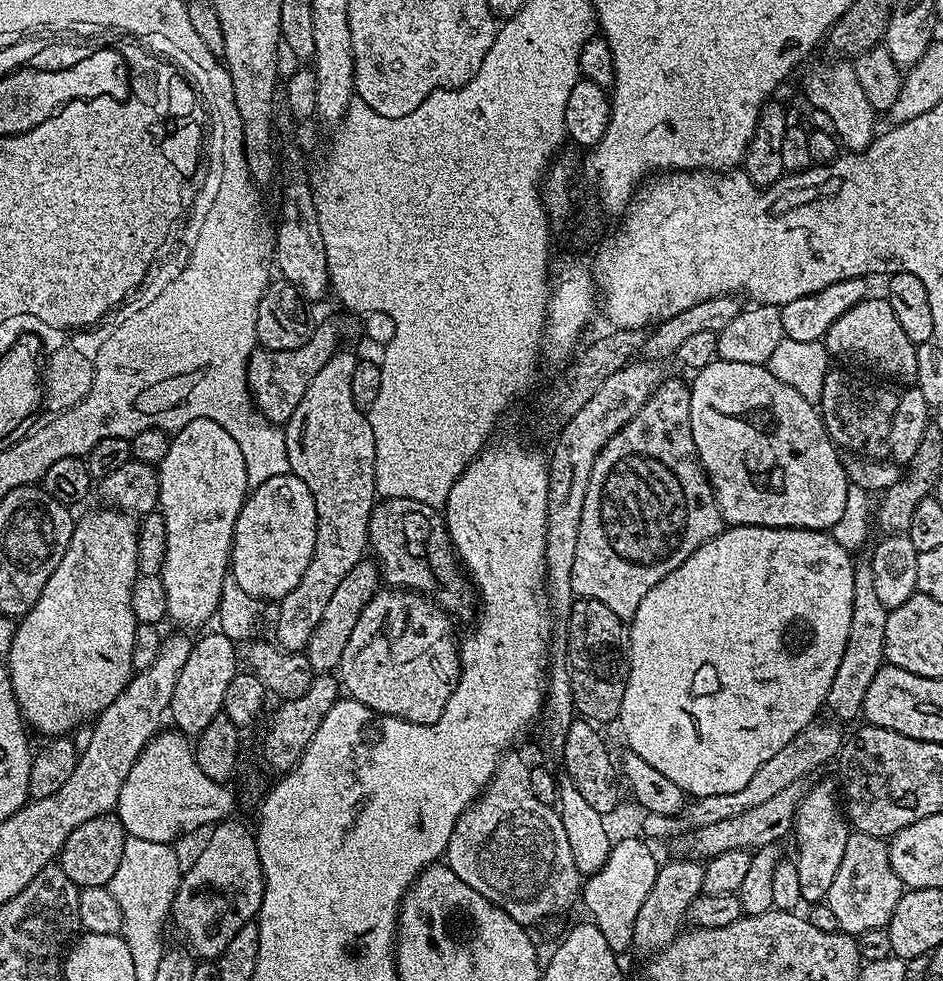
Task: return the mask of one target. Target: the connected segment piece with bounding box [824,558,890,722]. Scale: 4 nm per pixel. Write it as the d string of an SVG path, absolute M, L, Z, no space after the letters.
M864 558L861 564L859 562L854 567L854 602L850 606L850 630L846 634L846 650L842 650L842 662L838 662L834 682L830 682L830 690L824 699L827 711L832 711L837 716L837 721L852 720L864 711L866 690L870 690L874 674L878 674L878 670L886 663L884 643L889 611L886 606L882 606L882 601L874 591L871 559Z

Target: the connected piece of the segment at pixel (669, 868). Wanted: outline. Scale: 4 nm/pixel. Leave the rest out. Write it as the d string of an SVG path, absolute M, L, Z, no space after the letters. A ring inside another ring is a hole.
M675 858L669 864L661 863L656 869L654 886L650 886L650 894L646 894L646 902L642 902L642 910L638 910L638 918L634 918L632 927L632 948L635 951L655 954L668 947L668 943L680 935L685 923L684 915L690 910L690 902L704 891L702 878L704 864L689 862L684 858Z

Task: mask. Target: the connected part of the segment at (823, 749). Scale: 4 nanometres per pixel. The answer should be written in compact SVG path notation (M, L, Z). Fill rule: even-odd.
M815 720L808 724L798 734L794 736L781 750L773 755L746 782L746 786L742 790L736 791L734 794L706 795L695 797L687 803L684 811L684 818L687 818L689 827L701 828L702 826L710 826L715 822L725 821L726 818L737 817L745 810L754 809L761 803L768 802L774 798L774 794L778 794L784 787L790 786L791 783L803 780L810 776L818 766L824 765L826 762L832 761L839 755L840 748L844 741L844 734L841 734L837 723L822 722L823 720Z

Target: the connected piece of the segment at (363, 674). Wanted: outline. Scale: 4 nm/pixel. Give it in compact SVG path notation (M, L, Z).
M411 590L377 592L362 610L362 618L358 618L342 653L338 679L343 691L383 716L393 716L411 724L437 724L460 680L460 645L458 636L452 633L451 622L449 613L421 593Z

